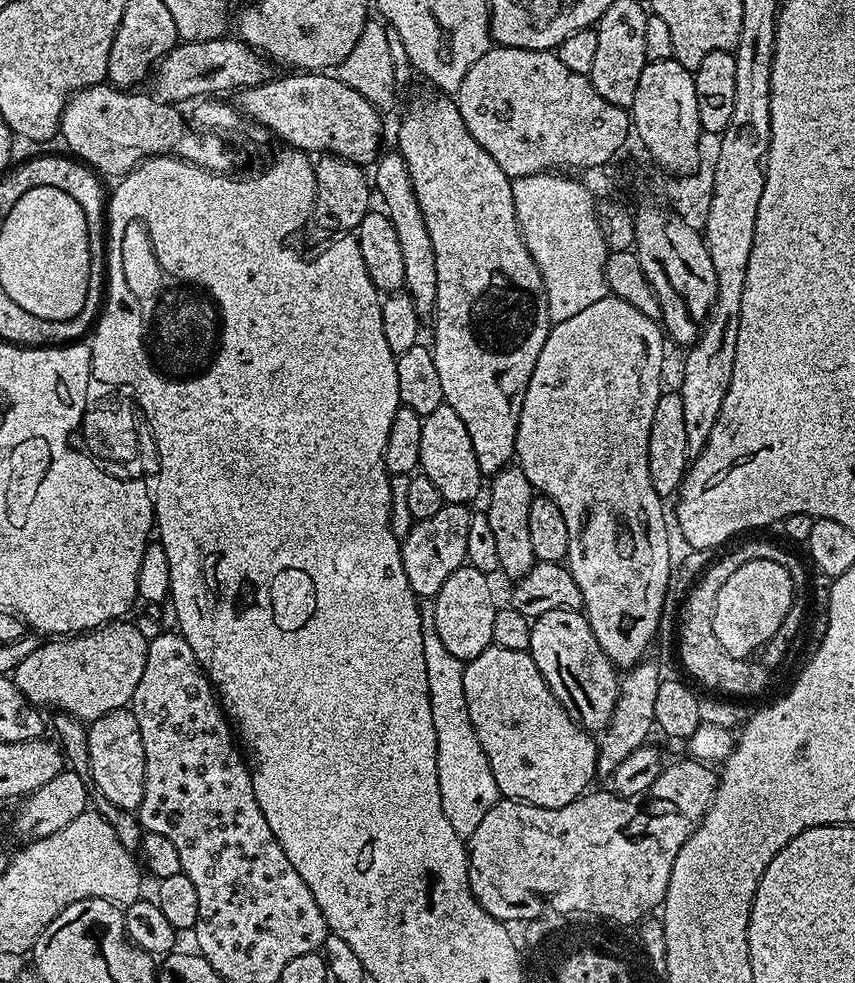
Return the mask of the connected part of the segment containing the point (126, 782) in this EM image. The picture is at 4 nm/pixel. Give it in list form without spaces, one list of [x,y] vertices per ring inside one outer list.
[[[127,707],[110,710],[87,725],[90,770],[95,791],[121,809],[139,809],[146,782],[146,754],[138,718]]]

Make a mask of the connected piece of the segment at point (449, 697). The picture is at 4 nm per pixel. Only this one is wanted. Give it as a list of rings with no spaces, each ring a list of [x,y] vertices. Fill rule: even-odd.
[[[421,603],[420,617],[422,618],[422,654],[426,658],[426,682],[430,690],[430,714],[434,714],[438,790],[442,794],[442,814],[446,814],[450,826],[454,826],[454,834],[467,838],[474,834],[474,830],[478,830],[482,818],[486,818],[486,814],[496,805],[496,801],[501,799],[501,795],[498,782],[494,782],[494,774],[490,770],[488,755],[482,750],[482,742],[478,734],[474,734],[474,722],[470,722],[470,710],[466,706],[464,685],[465,661],[454,658],[454,654],[446,650],[442,638],[438,638],[438,630],[434,626],[434,603]]]

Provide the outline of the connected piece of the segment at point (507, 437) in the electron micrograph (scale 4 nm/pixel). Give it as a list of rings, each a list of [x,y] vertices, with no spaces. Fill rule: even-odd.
[[[432,94],[436,96],[424,96],[421,100],[416,100],[408,108],[408,113],[404,116],[404,121],[400,124],[400,129],[396,132],[396,144],[402,159],[406,162],[406,166],[410,170],[410,182],[414,186],[414,194],[418,198],[418,206],[422,206],[422,218],[426,218],[426,230],[430,230],[430,242],[434,242],[434,258],[438,262],[438,298],[436,299],[436,311],[434,319],[436,322],[432,326],[432,340],[430,339],[430,347],[432,357],[434,358],[434,367],[438,369],[438,378],[442,382],[442,394],[444,395],[444,403],[450,406],[450,410],[454,410],[454,414],[458,414],[458,418],[462,418],[463,424],[466,425],[466,431],[470,433],[470,443],[474,446],[474,458],[478,458],[478,466],[481,473],[485,477],[491,478],[496,473],[502,471],[503,468],[509,467],[513,463],[516,454],[516,435],[518,434],[518,422],[522,414],[522,402],[526,398],[526,386],[530,382],[530,374],[534,374],[534,366],[538,363],[538,354],[542,354],[542,346],[548,337],[548,329],[550,321],[548,317],[546,290],[542,282],[542,274],[538,270],[538,266],[534,262],[534,258],[530,254],[530,250],[526,246],[526,242],[520,233],[518,226],[518,218],[514,210],[514,194],[512,193],[512,180],[504,173],[502,166],[498,166],[498,162],[494,162],[494,158],[490,158],[490,154],[486,154],[486,150],[482,150],[482,146],[478,146],[478,142],[474,142],[474,134],[470,134],[470,130],[466,130],[466,122],[462,122],[462,114],[458,110],[455,99],[449,98],[444,94]]]

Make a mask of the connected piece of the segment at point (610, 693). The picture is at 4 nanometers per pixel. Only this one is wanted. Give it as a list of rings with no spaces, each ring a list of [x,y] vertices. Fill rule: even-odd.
[[[559,608],[535,617],[532,620],[528,651],[538,666],[541,678],[548,683],[554,698],[558,698],[558,702],[568,711],[570,718],[589,733],[603,732],[606,725],[612,721],[616,699],[620,693],[621,677],[612,659],[602,650],[602,646],[598,646],[598,638],[594,638],[594,630],[590,630],[583,611]]]

